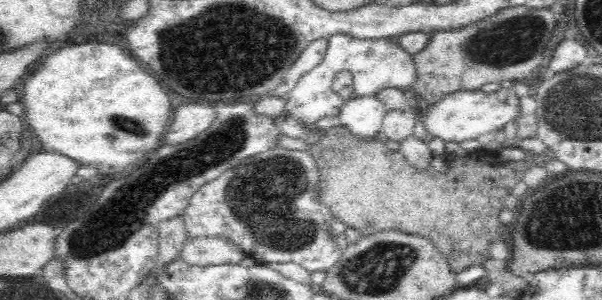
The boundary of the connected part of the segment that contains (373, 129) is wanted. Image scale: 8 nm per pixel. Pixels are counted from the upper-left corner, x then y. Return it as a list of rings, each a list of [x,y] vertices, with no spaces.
[[[377,93],[372,96],[356,96],[346,99],[337,116],[339,125],[345,126],[346,130],[360,142],[379,138],[387,112],[376,96]]]

